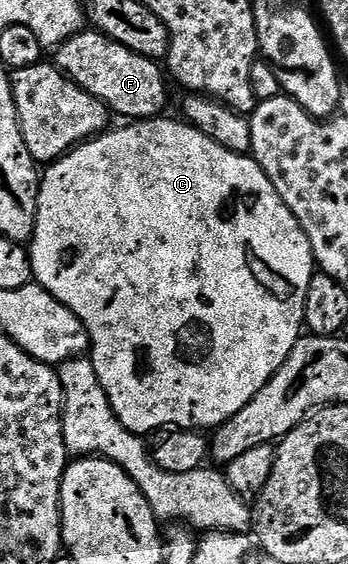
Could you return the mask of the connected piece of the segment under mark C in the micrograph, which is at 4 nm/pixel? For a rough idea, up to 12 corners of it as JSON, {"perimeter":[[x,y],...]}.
{"perimeter":[[167,115],[50,162],[34,284],[129,432],[214,431],[305,329],[307,232]]}

